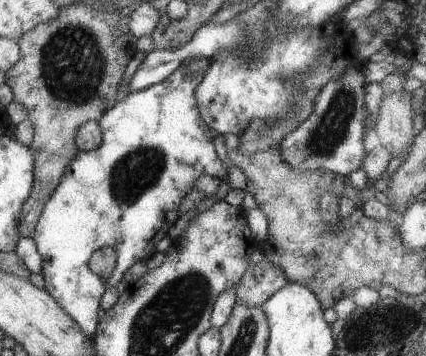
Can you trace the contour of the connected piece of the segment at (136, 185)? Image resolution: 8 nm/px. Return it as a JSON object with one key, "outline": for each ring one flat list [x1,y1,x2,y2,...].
{"outline":[[204,57,189,62,188,64,181,64,167,79,161,80,151,87,129,92,125,98,116,102,113,107,110,107,98,121,102,133,100,144,92,150,86,152,79,150,77,152,77,155,68,163,58,186,53,190,53,193,41,210,41,215,39,216,37,227,35,227,32,238,35,240,37,251,43,260,41,274,45,281,44,289,49,292,49,295,52,295,57,300,57,303,63,308,63,311,68,313,71,319,74,319,75,323,77,323,91,339,99,321,97,315,99,315,101,297,105,291,107,291,105,280,102,280,96,273,92,272,91,268,88,266,91,254,100,247,112,247,118,255,116,260,117,267,119,267,119,273,125,273,129,267,135,265,138,261,146,262,147,259,150,259,157,253,155,245,157,245,163,237,168,235,169,228,180,218,179,211,181,211,181,203,183,203,183,199,193,191,197,179,202,175,216,174,220,180,229,185,227,163,221,161,219,157,217,157,215,146,213,145,214,135,208,124,206,124,205,120,201,117,199,108,197,107,197,100,194,97,196,87,201,83,201,80,205,77,209,69,211,69,211,60]]}

